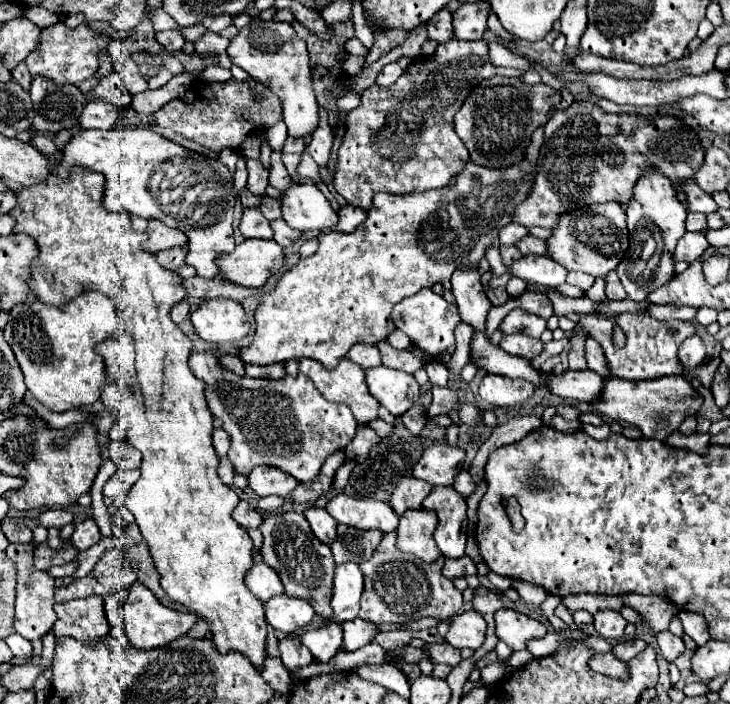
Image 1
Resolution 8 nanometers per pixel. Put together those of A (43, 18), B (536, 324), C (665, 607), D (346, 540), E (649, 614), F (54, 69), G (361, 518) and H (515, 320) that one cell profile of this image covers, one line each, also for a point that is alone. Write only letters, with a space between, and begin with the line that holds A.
A
B H
C E
D
F
G

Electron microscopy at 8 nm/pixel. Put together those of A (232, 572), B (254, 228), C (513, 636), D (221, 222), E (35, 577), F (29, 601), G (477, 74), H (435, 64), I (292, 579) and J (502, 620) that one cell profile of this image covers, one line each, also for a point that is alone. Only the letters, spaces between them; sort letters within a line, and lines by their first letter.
A
B
C J
D
E F
G H
I

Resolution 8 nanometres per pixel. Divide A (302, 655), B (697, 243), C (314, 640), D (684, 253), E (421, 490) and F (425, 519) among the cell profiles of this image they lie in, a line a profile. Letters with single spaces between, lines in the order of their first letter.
A
B D
C
E
F

